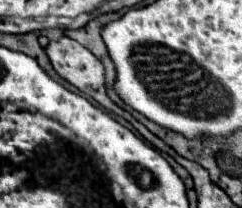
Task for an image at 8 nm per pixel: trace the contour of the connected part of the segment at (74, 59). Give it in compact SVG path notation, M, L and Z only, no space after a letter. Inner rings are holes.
M63 36L63 38L57 40L57 42L49 42L49 46L47 46L45 50L47 50L47 56L49 56L49 60L51 60L55 72L57 72L63 80L67 80L67 82L73 84L75 88L79 88L83 94L91 96L95 102L99 102L99 104L101 104L103 108L107 108L109 112L113 112L113 114L117 114L117 116L123 116L123 118L125 118L125 120L127 120L127 122L129 122L145 140L149 140L155 148L159 148L159 150L165 152L167 144L165 144L163 140L159 140L155 134L151 134L141 122L137 122L129 112L125 112L123 108L119 108L119 106L107 96L107 88L105 88L105 68L103 68L103 64L101 64L101 60L95 58L85 46L81 46L79 42L75 42L75 40L71 40L71 38Z

